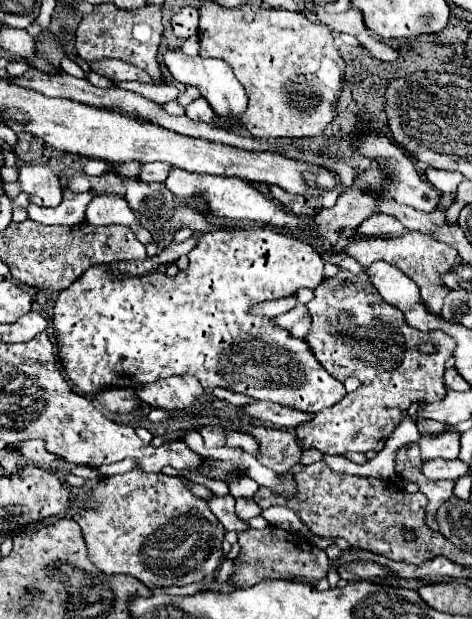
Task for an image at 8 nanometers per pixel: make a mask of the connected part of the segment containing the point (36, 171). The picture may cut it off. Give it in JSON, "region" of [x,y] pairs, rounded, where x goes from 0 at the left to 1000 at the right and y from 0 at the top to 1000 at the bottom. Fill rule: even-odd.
{"region":[[[59,263],[42,270],[42,309],[64,318],[64,328],[85,334],[119,334],[131,325],[123,286],[89,263]]]}

